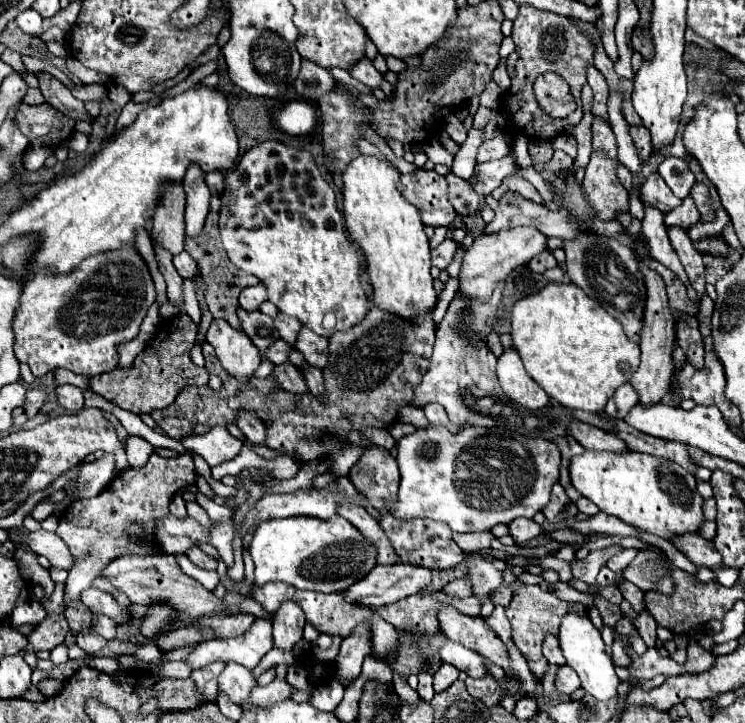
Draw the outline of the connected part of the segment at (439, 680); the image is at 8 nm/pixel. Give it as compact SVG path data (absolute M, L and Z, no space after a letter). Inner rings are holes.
M443 663L439 667L439 671L435 673L433 677L433 687L435 687L435 693L439 691L445 691L447 687L451 687L451 683L459 677L459 671L453 667L453 665Z

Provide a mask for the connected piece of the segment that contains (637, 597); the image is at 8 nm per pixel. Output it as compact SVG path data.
M625 581L623 587L621 587L621 591L623 591L623 597L625 597L625 599L631 603L631 607L635 609L635 613L641 613L641 611L645 609L645 605L643 605L643 591L641 591L639 587L635 587L633 583Z

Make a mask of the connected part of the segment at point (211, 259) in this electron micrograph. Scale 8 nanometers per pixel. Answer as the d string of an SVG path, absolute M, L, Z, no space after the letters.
M215 217L215 221L209 221L205 235L201 235L201 237L187 237L187 241L185 241L185 251L187 251L187 253L197 261L197 265L199 265L201 277L203 277L203 281L205 281L205 285L207 285L205 299L207 299L207 305L209 305L213 317L225 319L231 327L241 329L241 321L239 321L239 317L237 317L237 309L239 309L237 299L239 299L239 293L241 293L245 287L249 287L249 285L257 285L259 279L253 277L253 275L249 275L249 273L243 273L241 269L237 269L237 267L229 261L223 245L217 243L217 237L219 237L219 231L217 231L217 229L219 229L219 227L217 227L217 217Z

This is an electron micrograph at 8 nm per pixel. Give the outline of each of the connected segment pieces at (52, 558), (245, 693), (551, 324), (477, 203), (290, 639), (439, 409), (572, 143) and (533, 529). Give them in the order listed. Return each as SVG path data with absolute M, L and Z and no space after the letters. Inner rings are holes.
M13 527L13 529L7 529L7 531L9 531L11 541L25 543L33 549L33 553L45 555L49 559L51 567L69 571L71 565L75 565L67 545L55 533L49 533L49 531L43 531L43 529L27 531L25 527Z
M227 661L225 669L219 675L219 691L229 697L235 705L245 705L247 699L251 699L251 691L257 687L257 677L253 677L253 671L235 665L235 661Z
M547 283L539 293L517 301L511 311L511 337L527 373L545 389L549 397L569 409L591 413L603 411L615 389L627 383L639 367L639 345L625 335L615 317L611 317L597 301L591 301L591 297L587 297L583 289L573 283Z
M449 173L447 183L449 183L451 205L455 207L455 211L459 215L473 215L481 209L481 197L475 193L475 189L469 181L459 179L457 175Z
M287 601L273 615L273 645L283 651L291 651L295 643L303 639L305 615L299 605Z
M429 403L429 405L423 407L423 411L425 411L425 417L429 419L429 423L433 423L433 425L447 425L451 431L457 431L457 429L459 429L459 427L455 427L455 425L447 419L447 413L445 413L443 405L439 405L439 403Z
M565 134L558 135L552 141L553 149L565 151L571 158L575 159L577 155L577 143L573 137L568 137Z
M519 517L519 519L515 519L515 521L509 523L509 533L511 533L511 537L515 539L517 545L525 545L533 537L537 537L541 531L543 531L541 525L537 525L533 519Z

